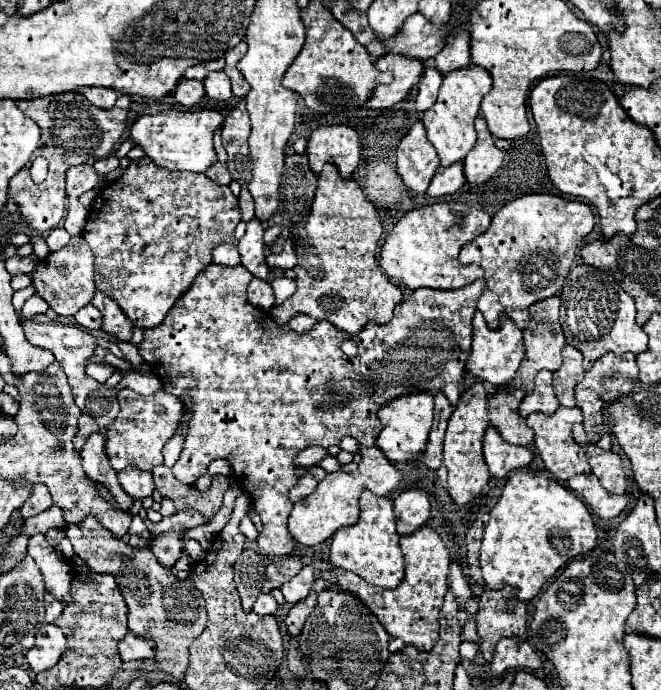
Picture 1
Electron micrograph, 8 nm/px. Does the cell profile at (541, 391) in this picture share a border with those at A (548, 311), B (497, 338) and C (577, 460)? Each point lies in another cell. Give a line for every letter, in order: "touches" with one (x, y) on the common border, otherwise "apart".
A: touches (536, 376)
B: apart
C: touches (543, 412)

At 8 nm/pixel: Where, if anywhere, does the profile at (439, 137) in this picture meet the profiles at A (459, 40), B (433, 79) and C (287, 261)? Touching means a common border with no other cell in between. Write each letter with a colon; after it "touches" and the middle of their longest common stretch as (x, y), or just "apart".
A: touches (456, 68)
B: touches (436, 98)
C: apart

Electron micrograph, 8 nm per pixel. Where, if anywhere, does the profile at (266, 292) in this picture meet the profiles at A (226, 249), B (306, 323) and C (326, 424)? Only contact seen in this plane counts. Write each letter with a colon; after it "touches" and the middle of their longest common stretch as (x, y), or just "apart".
A: apart
B: apart
C: touches (250, 302)

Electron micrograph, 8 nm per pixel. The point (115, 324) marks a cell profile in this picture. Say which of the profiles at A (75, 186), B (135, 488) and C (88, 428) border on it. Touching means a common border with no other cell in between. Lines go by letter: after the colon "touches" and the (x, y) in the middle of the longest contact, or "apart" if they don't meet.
A: apart
B: apart
C: apart

